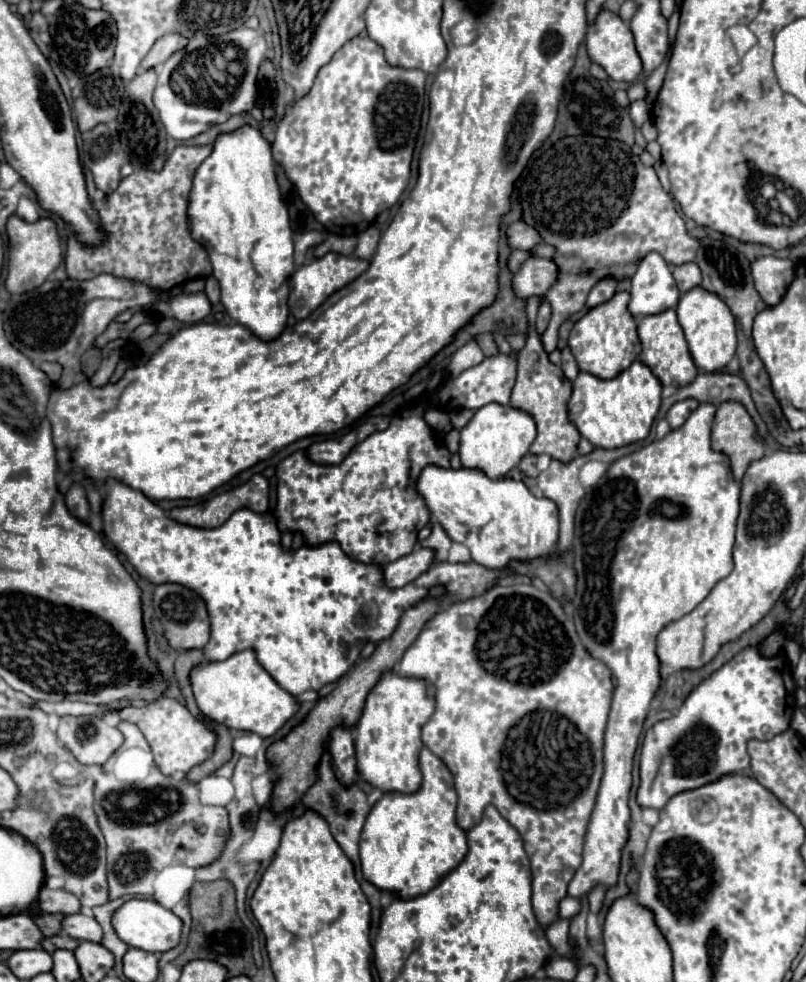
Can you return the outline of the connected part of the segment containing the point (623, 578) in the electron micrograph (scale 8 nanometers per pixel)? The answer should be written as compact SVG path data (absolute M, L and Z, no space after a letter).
M701 403L683 427L671 431L661 441L653 441L643 449L613 461L593 493L583 497L575 515L573 565L577 573L577 593L573 597L573 621L589 653L613 671L617 687L605 729L605 773L585 835L583 865L577 869L567 887L569 897L581 897L597 883L613 885L617 881L621 849L629 837L627 797L631 789L633 755L649 703L661 685L655 637L665 625L691 613L733 569L731 549L735 543L735 521L739 515L739 485L731 475L729 457L711 447L713 417L715 407Z

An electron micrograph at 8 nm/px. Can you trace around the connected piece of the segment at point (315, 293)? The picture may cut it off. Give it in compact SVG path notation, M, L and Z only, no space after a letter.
M327 253L325 257L315 259L309 265L299 267L289 279L289 287L291 287L289 309L291 309L293 317L299 319L299 321L307 319L331 293L339 291L341 287L345 287L347 283L357 279L367 267L369 267L369 261L363 261L359 257L345 257L345 255L339 255L339 253Z

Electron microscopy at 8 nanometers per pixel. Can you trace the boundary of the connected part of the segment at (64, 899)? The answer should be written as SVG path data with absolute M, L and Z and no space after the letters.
M41 887L39 895L37 895L37 903L41 907L41 911L45 913L63 913L63 915L71 915L71 913L79 913L81 905L79 899L63 889L49 889L49 887Z

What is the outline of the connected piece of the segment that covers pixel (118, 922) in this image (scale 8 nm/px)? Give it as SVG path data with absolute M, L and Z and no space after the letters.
M131 899L123 903L115 913L113 913L113 929L121 941L125 941L129 947L137 947L149 953L163 953L173 949L179 943L181 937L181 919L173 915L169 909L161 907L153 899Z

